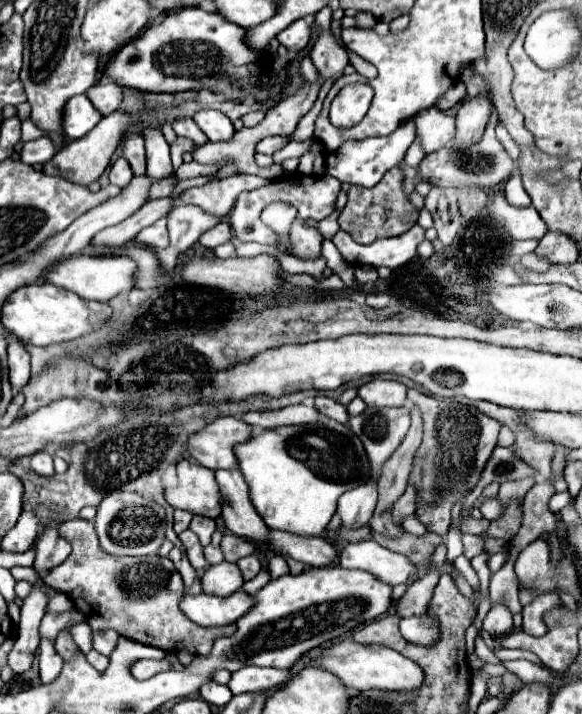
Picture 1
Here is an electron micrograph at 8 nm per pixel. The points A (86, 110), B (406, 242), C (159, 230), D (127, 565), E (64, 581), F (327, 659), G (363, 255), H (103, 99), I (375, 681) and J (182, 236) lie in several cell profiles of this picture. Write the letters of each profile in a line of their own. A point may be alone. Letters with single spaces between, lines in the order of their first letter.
A
B G
C
D E
F I
H
J

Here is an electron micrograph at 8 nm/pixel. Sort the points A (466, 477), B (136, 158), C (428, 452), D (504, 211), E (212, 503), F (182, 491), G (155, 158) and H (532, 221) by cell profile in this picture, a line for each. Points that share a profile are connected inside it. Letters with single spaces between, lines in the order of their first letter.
A C
B
D H
E F
G

